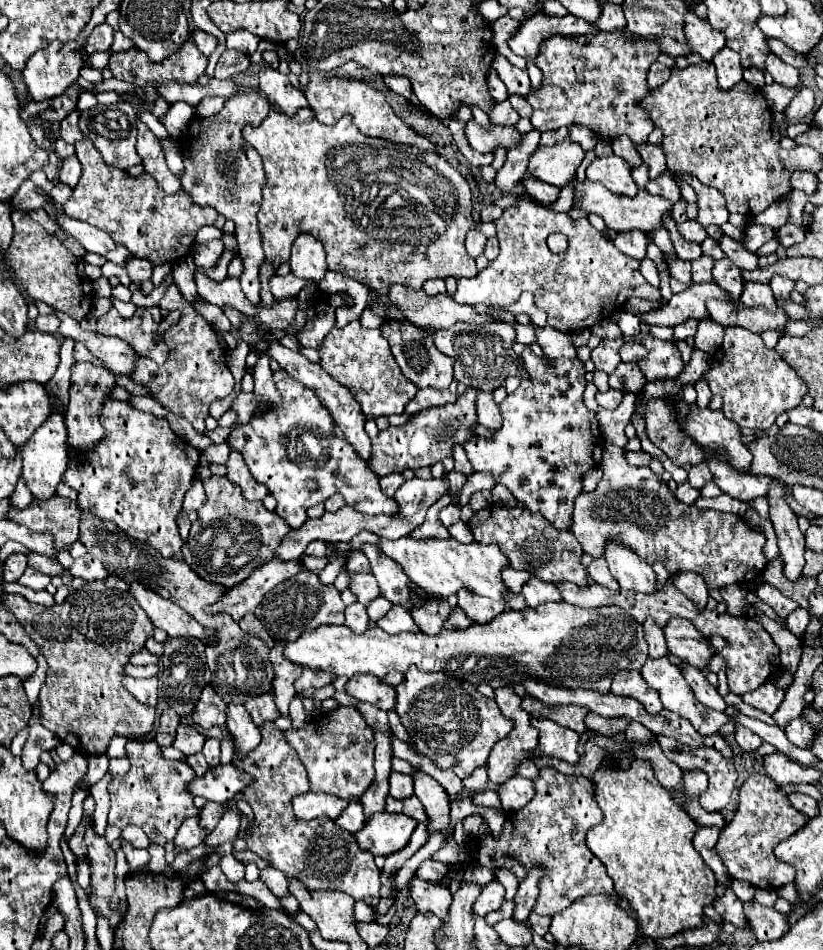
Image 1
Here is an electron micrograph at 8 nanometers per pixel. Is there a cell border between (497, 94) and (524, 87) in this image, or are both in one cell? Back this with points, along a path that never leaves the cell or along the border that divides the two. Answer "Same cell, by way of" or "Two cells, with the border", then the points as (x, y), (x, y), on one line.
Two cells, with the border (491, 68), (496, 69), (498, 77), (500, 77), (500, 79), (502, 79), (502, 81), (504, 82), (504, 85), (506, 85), (509, 95)

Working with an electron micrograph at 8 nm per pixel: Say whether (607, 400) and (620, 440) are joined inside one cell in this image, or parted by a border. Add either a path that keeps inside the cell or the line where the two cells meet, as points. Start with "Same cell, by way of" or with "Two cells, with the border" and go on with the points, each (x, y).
Two cells, with the border (599, 407), (607, 410), (617, 409), (618, 405), (620, 405), (620, 403), (622, 402), (623, 392)

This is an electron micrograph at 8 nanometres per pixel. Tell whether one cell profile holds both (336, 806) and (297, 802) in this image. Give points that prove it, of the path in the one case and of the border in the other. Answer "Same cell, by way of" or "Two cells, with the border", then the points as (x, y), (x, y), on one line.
Same cell, by way of (317, 804)

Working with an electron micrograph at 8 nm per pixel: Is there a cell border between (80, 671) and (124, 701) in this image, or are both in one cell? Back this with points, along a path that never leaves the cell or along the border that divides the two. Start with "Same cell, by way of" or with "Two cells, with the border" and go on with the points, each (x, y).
Same cell, by way of (96, 677), (105, 687)

